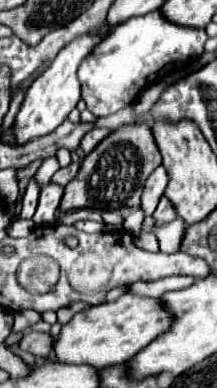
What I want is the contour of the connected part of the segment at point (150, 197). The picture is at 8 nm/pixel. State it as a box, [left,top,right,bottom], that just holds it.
[140,168,168,216]

